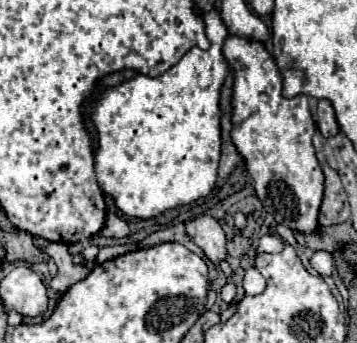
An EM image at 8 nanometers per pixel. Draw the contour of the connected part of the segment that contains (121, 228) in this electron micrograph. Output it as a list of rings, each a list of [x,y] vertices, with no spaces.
[[[108,214],[106,216],[106,222],[104,222],[104,228],[100,230],[100,236],[105,237],[113,237],[113,238],[123,238],[130,234],[130,230],[128,230],[128,224],[120,218],[120,216],[116,216],[116,214]]]

